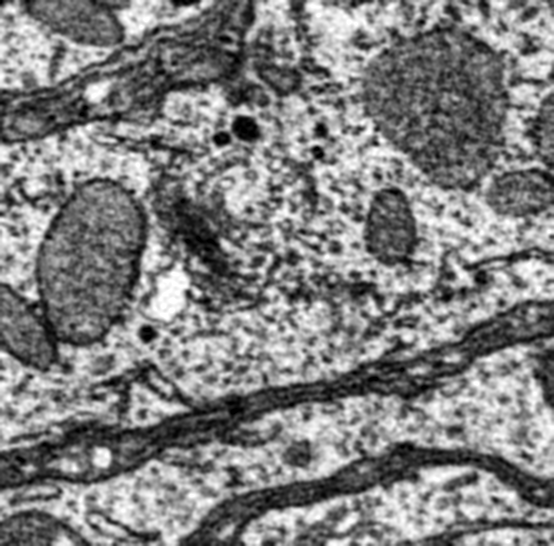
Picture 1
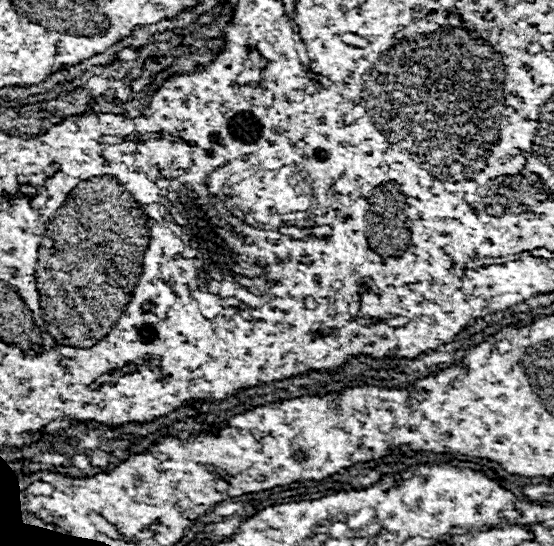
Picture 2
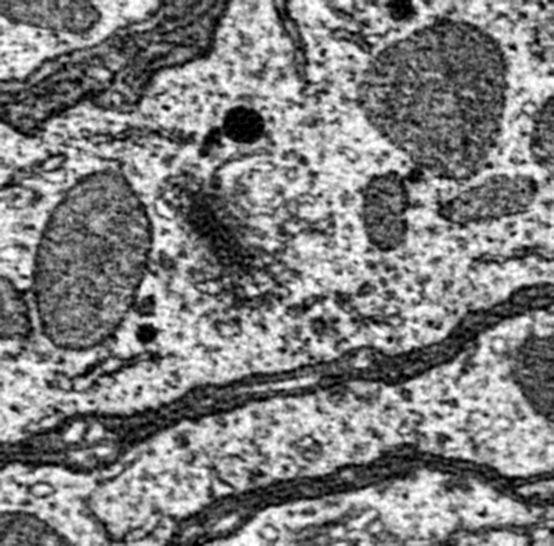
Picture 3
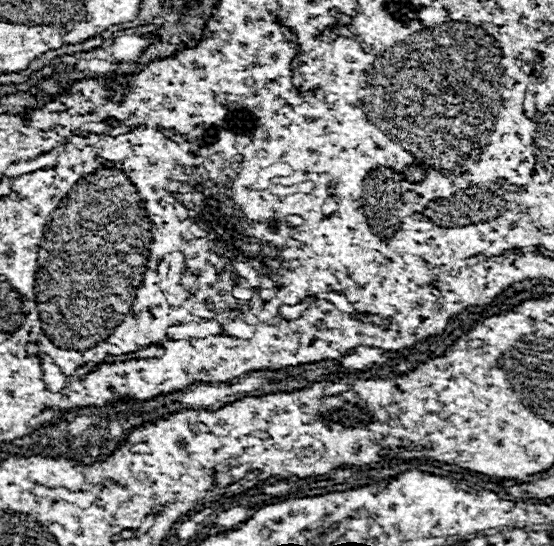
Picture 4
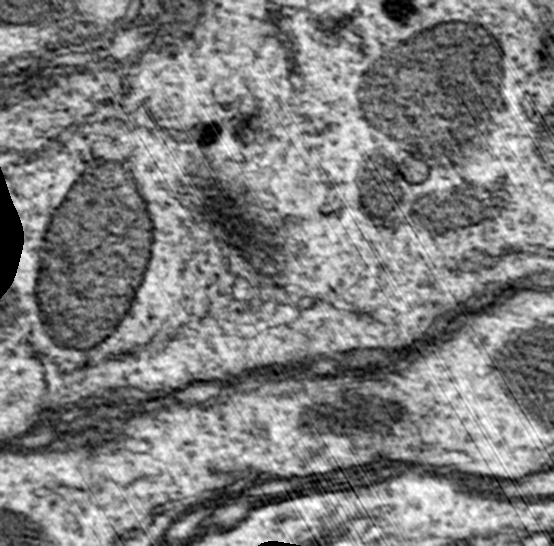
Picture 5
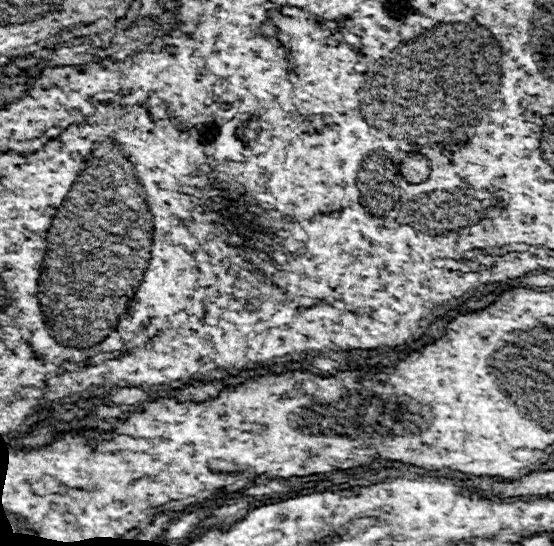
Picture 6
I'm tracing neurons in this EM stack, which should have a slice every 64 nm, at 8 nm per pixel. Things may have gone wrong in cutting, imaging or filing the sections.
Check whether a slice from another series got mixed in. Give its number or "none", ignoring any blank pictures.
none

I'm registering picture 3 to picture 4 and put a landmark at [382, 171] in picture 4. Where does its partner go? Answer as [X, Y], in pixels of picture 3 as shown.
[382, 171]

